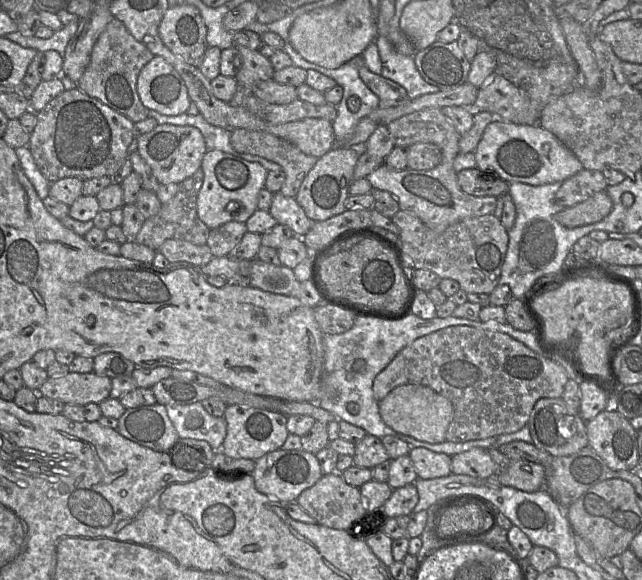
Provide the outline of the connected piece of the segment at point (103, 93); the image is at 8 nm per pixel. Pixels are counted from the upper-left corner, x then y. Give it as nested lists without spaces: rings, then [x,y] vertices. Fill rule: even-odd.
[[[114,18],[99,36],[90,55],[89,64],[77,83],[78,89],[133,123],[141,122],[150,116],[149,109],[140,100],[137,80],[141,70],[153,57],[149,49],[137,41],[124,24]]]

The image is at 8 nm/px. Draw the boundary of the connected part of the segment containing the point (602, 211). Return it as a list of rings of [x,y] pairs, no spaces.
[[[605,191],[597,192],[587,200],[564,208],[555,215],[555,220],[568,229],[600,222],[612,211],[611,198]]]

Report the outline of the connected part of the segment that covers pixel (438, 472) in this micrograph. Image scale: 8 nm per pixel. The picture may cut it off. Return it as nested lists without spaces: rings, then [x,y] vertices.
[[[411,447],[409,457],[418,478],[432,479],[451,474],[451,457],[426,448]]]

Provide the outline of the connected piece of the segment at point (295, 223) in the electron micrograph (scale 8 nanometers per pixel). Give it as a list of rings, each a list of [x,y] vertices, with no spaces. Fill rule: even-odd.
[[[280,192],[273,194],[269,213],[279,224],[286,225],[299,237],[306,235],[314,224],[295,198],[284,196]]]

